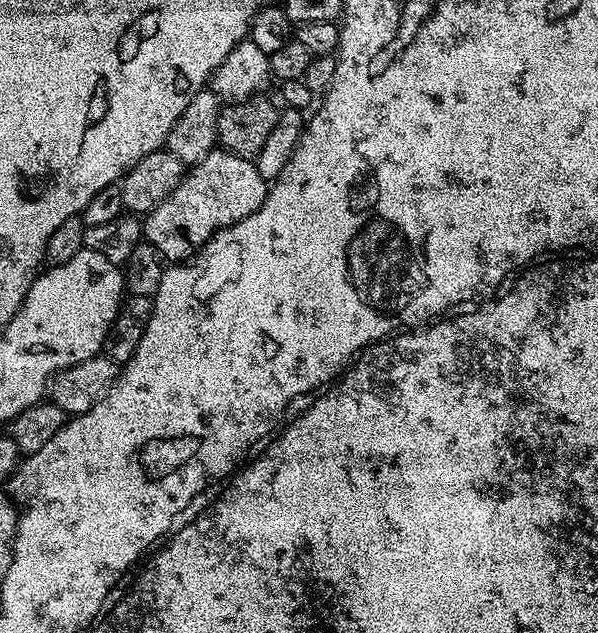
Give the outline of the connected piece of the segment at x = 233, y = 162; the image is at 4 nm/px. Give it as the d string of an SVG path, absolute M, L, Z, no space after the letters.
M217 147L215 149L211 149L206 156L202 158L202 160L196 165L191 166L185 172L185 175L182 180L174 187L174 191L168 194L167 197L163 199L150 210L142 221L142 237L143 240L149 241L149 243L156 248L158 252L160 252L161 258L165 262L168 263L183 263L193 257L196 256L197 252L203 249L204 244L214 236L218 230L225 229L226 227L230 227L234 223L238 223L242 219L246 219L250 215L254 215L254 211L258 211L258 207L262 207L262 203L266 199L266 195L268 194L270 185L269 182L264 181L262 179L262 175L258 175L258 167L256 166L255 160L249 159L247 157L239 157L238 155L234 155L228 149L223 147Z

